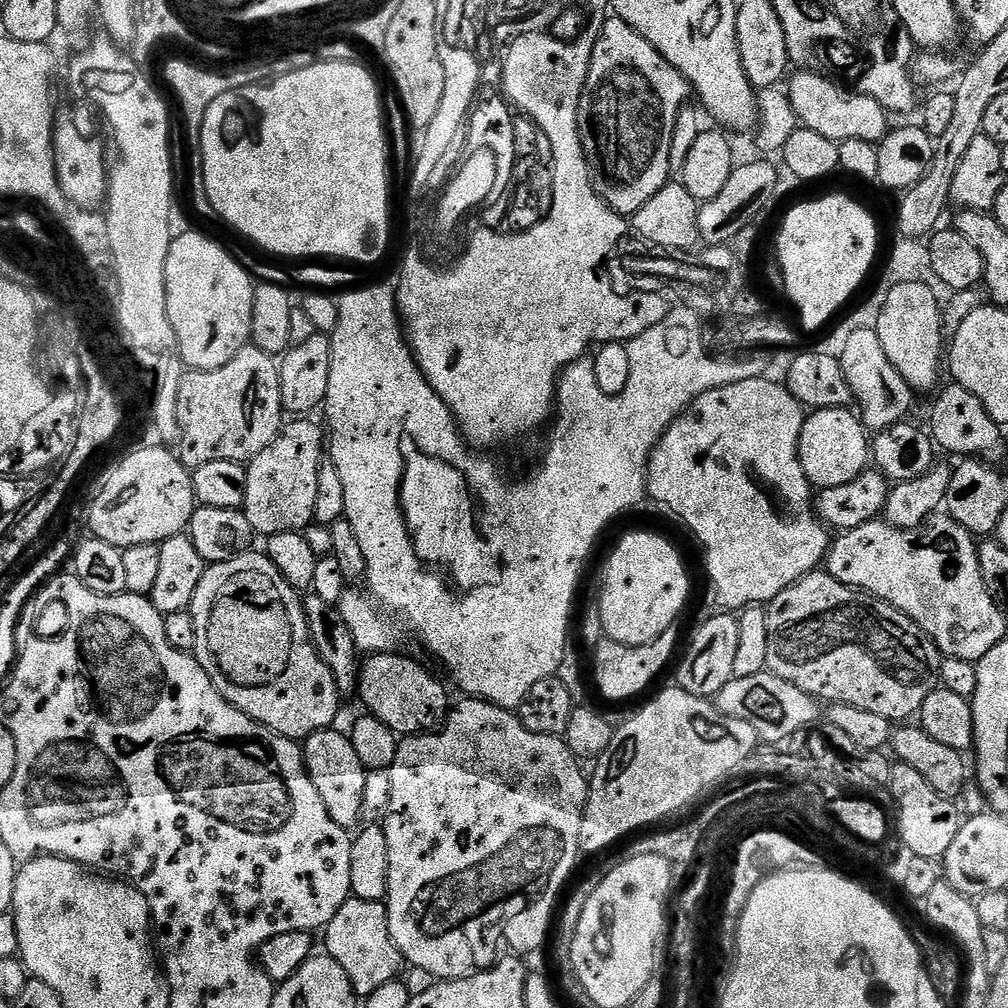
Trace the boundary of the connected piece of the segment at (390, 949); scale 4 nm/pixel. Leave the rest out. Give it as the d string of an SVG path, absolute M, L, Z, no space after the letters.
M349 898L342 906L342 910L338 910L338 914L334 914L334 918L328 923L327 928L323 929L322 936L324 936L325 946L328 947L325 948L327 955L332 956L334 962L338 962L338 966L342 966L342 970L346 970L346 978L350 978L350 986L356 991L357 997L367 998L370 994L374 994L374 990L379 990L381 986L386 986L386 982L397 979L401 975L402 957L390 934L387 903L378 900Z

